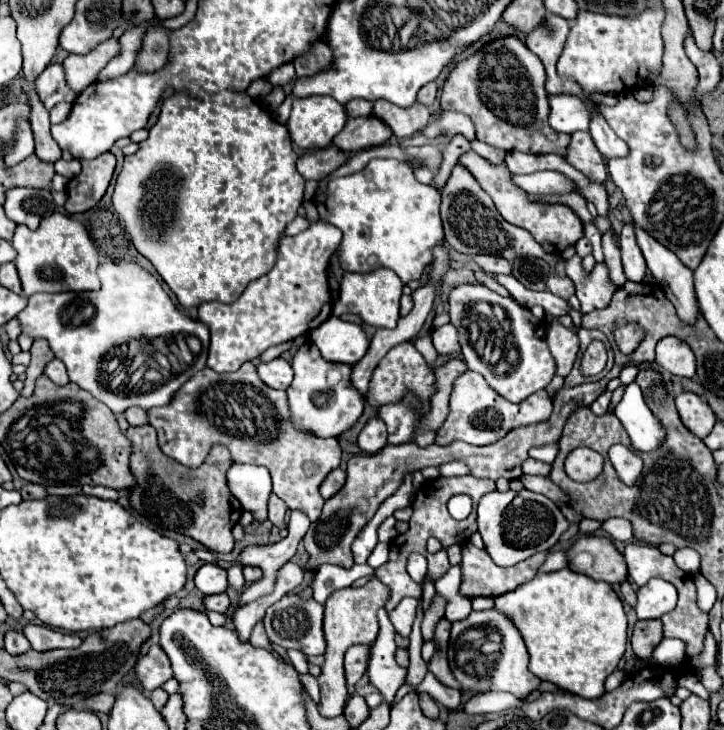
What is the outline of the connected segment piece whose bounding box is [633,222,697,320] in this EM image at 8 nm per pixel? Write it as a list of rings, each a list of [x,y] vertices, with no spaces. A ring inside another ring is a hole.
[[[635,222],[635,238],[645,256],[647,268],[655,278],[661,278],[661,286],[669,292],[669,300],[677,308],[681,320],[693,320],[697,314],[697,298],[693,288],[693,272],[685,268],[673,252],[659,244],[649,232],[639,228]]]

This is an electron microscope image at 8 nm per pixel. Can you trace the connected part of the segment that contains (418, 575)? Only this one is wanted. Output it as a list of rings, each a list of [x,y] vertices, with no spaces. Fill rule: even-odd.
[[[411,554],[409,562],[407,562],[407,572],[415,582],[423,582],[425,574],[427,574],[427,560],[423,554]]]

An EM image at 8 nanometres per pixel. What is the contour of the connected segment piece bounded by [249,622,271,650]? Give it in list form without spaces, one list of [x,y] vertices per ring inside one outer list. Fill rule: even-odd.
[[[257,622],[251,636],[249,636],[249,642],[253,646],[261,646],[261,648],[269,648],[271,650],[271,644],[269,644],[269,638],[265,636],[265,628],[263,628],[263,622]]]

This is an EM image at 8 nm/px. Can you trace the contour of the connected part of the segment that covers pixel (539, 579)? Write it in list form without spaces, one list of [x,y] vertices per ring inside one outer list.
[[[563,568],[563,570],[557,570],[557,572],[547,572],[547,574],[537,574],[531,582],[515,588],[513,592],[507,592],[505,596],[497,596],[495,598],[495,606],[497,610],[503,610],[505,614],[511,616],[511,620],[515,620],[519,632],[523,632],[521,636],[525,638],[525,644],[527,644],[527,650],[529,650],[529,670],[539,678],[539,680],[547,680],[551,684],[555,684],[557,688],[561,690],[567,690],[571,694],[577,694],[581,698],[599,698],[603,692],[605,692],[605,680],[607,676],[617,668],[623,652],[625,652],[625,644],[627,644],[627,616],[625,616],[625,610],[623,610],[623,602],[619,600],[617,592],[611,588],[611,584],[607,582],[595,582],[593,578],[585,576],[585,574],[577,574],[569,568]]]

